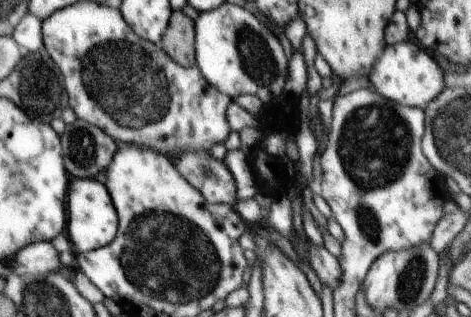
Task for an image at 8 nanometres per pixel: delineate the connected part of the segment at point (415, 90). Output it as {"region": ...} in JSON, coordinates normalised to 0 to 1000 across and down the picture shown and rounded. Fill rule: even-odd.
{"region":[[[866,126],[822,139],[781,243],[807,300],[866,338],[900,344],[945,278],[938,215],[900,155]]]}

